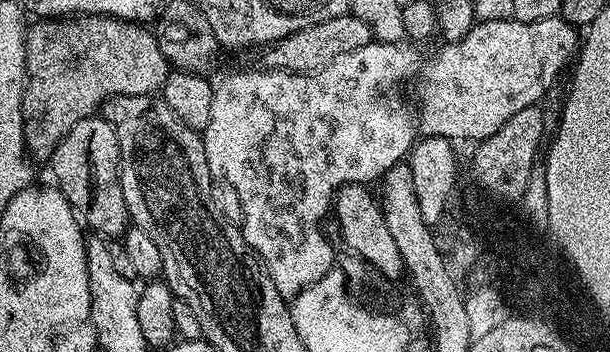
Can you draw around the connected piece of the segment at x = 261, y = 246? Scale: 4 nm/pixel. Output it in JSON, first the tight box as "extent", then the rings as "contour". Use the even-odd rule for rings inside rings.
{"extent":[203,40,423,300],"contour":[[[371,40],[363,48],[355,48],[355,52],[347,52],[343,56],[335,56],[331,64],[323,68],[313,70],[310,74],[292,74],[286,70],[241,70],[238,74],[229,74],[213,88],[213,99],[211,100],[211,120],[207,120],[207,128],[203,132],[205,140],[205,155],[209,172],[218,182],[231,184],[235,188],[235,196],[239,196],[241,205],[241,220],[239,229],[245,242],[251,247],[254,254],[265,263],[265,269],[269,271],[275,288],[279,288],[281,295],[292,300],[306,290],[311,284],[315,284],[328,270],[334,269],[333,246],[321,235],[321,221],[325,213],[330,213],[331,203],[334,201],[337,191],[349,186],[352,182],[362,184],[373,184],[380,179],[392,167],[398,165],[412,150],[415,141],[415,114],[409,111],[407,103],[401,99],[401,82],[408,83],[416,75],[423,65],[423,57],[413,44],[400,42],[378,42]]]}

